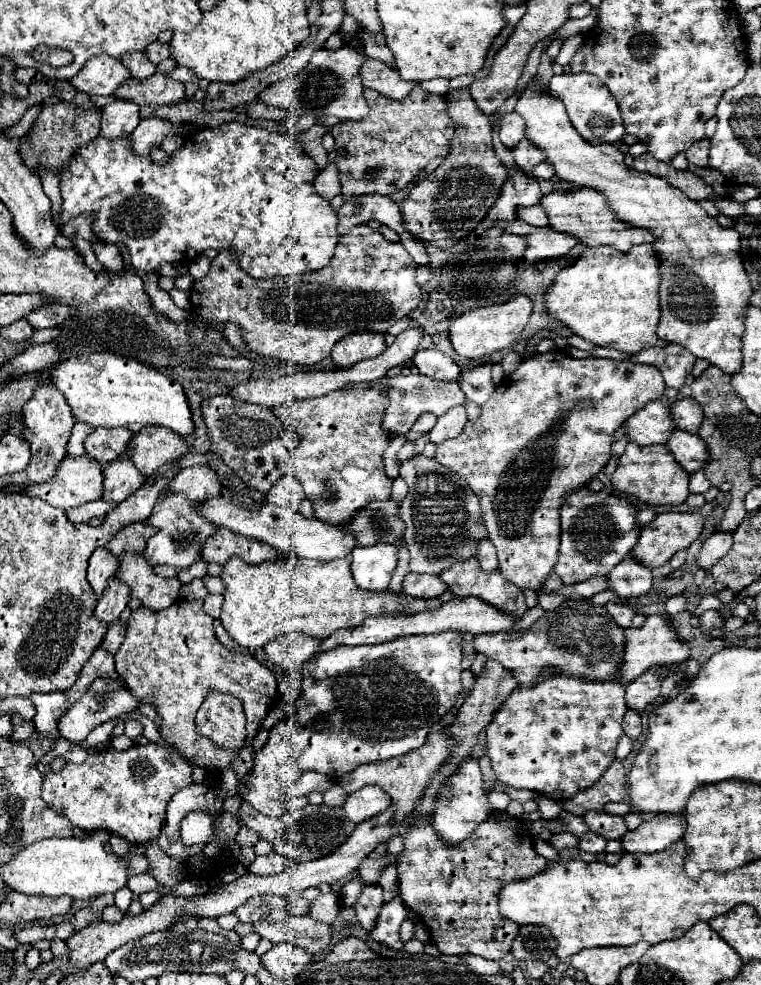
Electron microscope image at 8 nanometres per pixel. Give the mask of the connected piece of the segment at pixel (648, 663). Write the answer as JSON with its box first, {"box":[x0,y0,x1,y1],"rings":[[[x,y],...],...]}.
{"box":[619,616,689,684],"rings":[[[647,616],[645,624],[641,628],[629,628],[625,630],[625,660],[621,664],[621,676],[619,684],[629,684],[633,678],[641,676],[643,672],[651,670],[653,666],[665,666],[665,664],[679,664],[689,658],[689,646],[681,640],[681,636],[675,632],[673,624],[665,616]]]}

